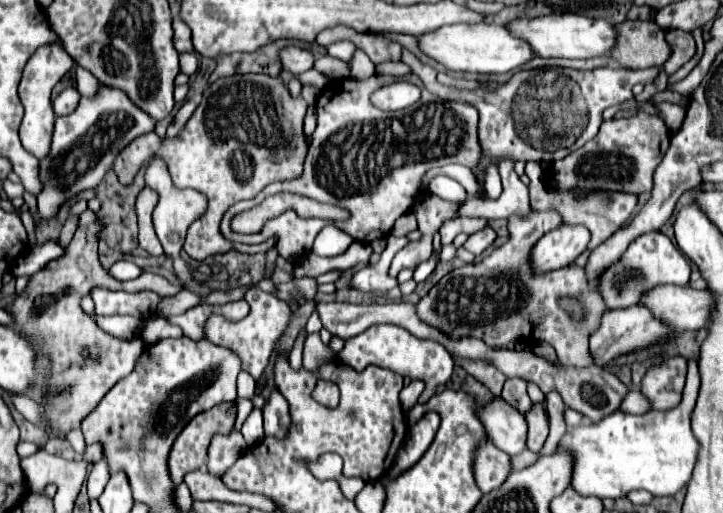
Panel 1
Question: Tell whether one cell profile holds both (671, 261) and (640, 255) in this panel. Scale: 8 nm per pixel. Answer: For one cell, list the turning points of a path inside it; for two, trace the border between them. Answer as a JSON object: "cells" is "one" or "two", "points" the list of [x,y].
{"cells":"one","points":[[656,259]]}

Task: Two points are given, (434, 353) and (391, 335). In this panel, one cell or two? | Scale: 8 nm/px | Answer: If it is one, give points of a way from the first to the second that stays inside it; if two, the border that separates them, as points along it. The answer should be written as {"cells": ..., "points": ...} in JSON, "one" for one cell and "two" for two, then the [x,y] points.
{"cells":"one","points":[[399,348]]}

